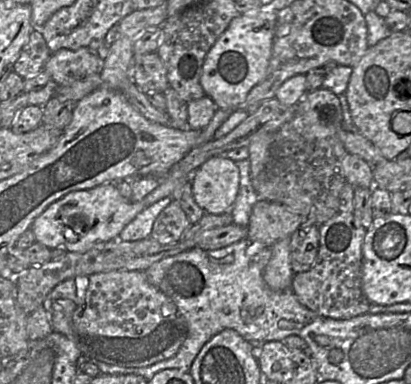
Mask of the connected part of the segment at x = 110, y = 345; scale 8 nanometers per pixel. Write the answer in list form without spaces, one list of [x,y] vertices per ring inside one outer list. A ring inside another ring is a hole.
[[[118,270],[107,273],[96,273],[92,275],[76,276],[66,279],[56,285],[47,295],[42,303],[42,306],[48,312],[48,317],[52,330],[65,335],[70,339],[80,350],[81,356],[84,356],[87,361],[90,361],[98,366],[98,363],[104,363],[113,366],[125,368],[143,368],[151,366],[157,362],[173,357],[181,345],[184,343],[188,334],[188,325],[186,319],[178,310],[174,302],[162,293],[159,289],[148,282],[145,272],[142,271],[126,271]]]

